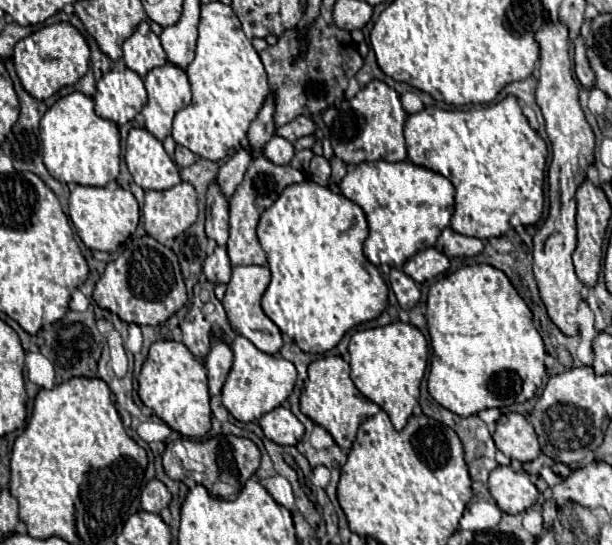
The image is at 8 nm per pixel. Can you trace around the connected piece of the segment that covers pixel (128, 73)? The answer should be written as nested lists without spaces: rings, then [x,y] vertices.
[[[115,68],[97,82],[95,112],[115,124],[131,122],[147,102],[143,78],[129,68]]]

